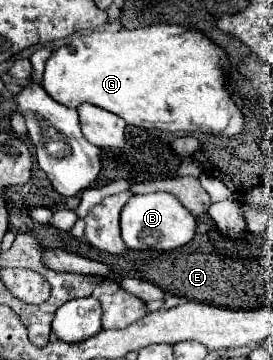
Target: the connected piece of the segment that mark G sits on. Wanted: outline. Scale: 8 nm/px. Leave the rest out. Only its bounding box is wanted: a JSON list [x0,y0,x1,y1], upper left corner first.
[43,24,245,138]

